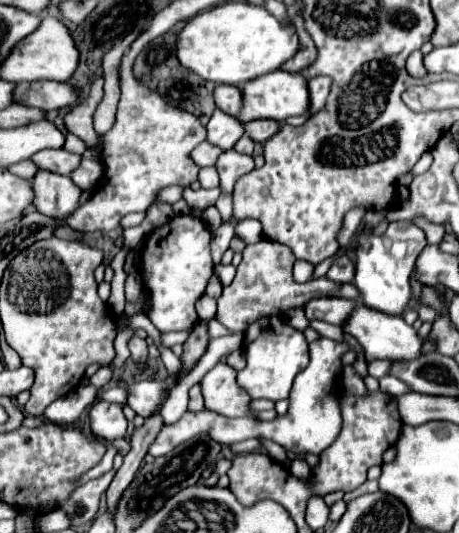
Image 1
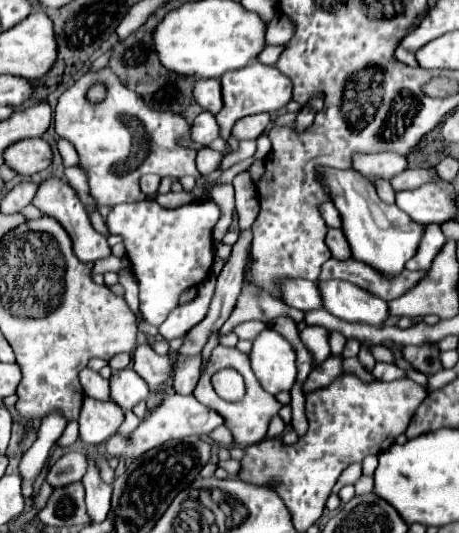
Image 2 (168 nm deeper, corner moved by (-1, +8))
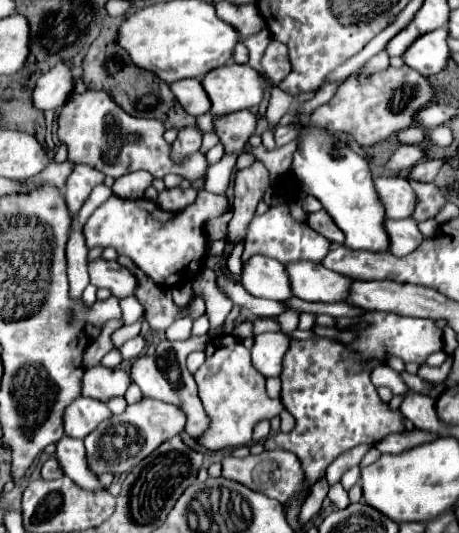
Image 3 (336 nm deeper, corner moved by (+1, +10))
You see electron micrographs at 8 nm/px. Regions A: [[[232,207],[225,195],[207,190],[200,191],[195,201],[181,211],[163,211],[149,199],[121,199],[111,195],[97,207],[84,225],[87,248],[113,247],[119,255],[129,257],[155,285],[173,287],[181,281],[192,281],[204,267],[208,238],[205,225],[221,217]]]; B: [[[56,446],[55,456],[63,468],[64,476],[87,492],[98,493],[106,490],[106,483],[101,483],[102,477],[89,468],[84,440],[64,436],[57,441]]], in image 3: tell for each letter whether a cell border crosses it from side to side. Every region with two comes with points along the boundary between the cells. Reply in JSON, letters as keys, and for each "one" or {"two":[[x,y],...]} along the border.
{"A":"one","B":"one"}

